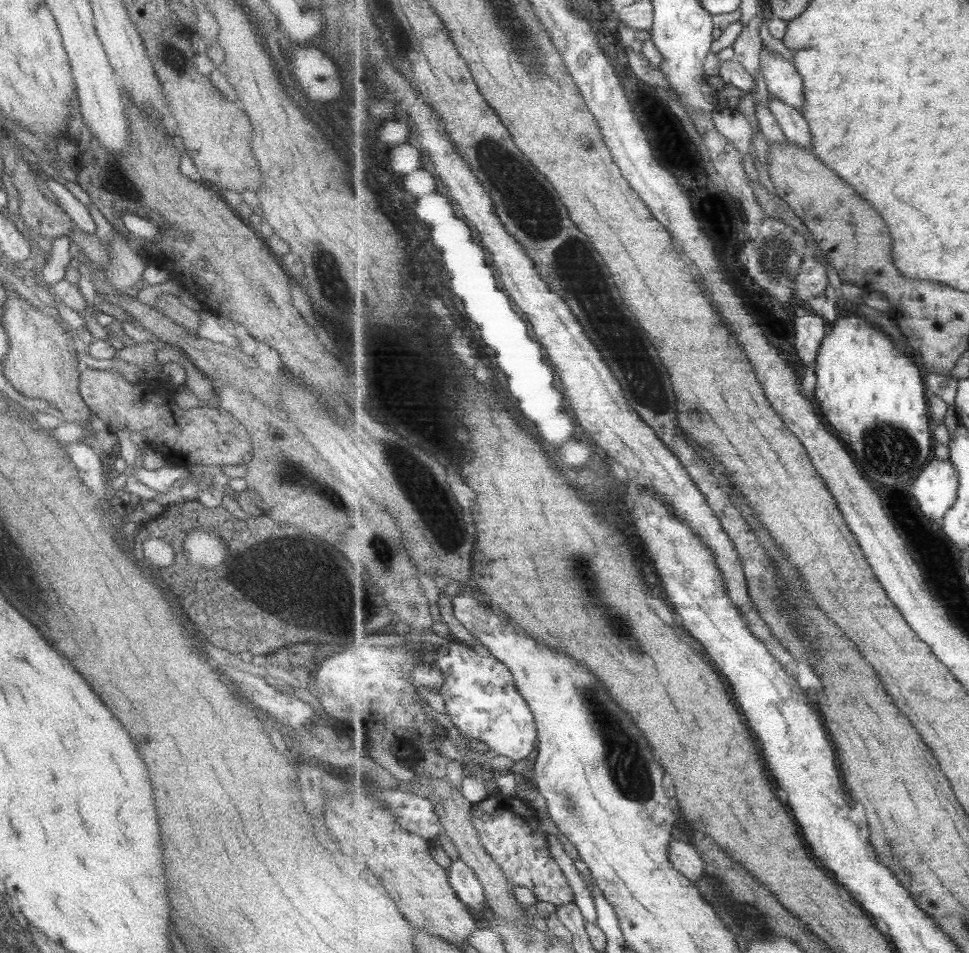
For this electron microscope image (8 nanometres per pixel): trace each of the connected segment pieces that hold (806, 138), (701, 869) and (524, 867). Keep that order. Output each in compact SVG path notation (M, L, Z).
M773 93L768 94L767 100L768 107L772 114L777 117L781 130L783 130L789 142L795 143L798 147L813 150L810 126L802 111L784 103Z
M676 835L671 842L670 860L676 866L676 870L694 883L705 876L706 862L699 856L695 846L691 842L687 843L687 840L682 841L679 835Z
M497 792L483 802L474 804L472 821L487 852L503 870L510 884L527 888L536 895L537 900L556 907L574 902L573 890L551 856L545 837L547 832L541 830L539 818L525 801L515 795L507 796Z

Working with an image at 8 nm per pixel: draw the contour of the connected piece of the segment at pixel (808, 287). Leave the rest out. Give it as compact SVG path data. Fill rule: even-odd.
M808 253L803 259L796 279L796 293L803 301L809 301L815 296L825 294L827 286L829 286L829 276L827 276L825 265Z

